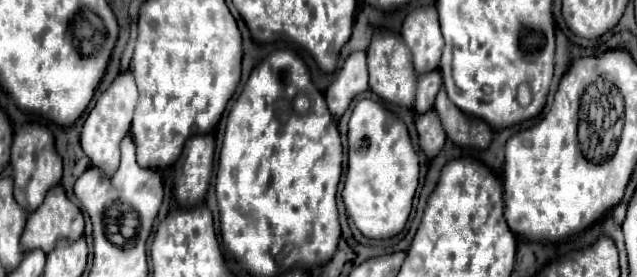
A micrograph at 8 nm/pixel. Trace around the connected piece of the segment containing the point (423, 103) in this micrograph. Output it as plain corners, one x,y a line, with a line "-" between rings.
431,71
431,73
425,73
425,75
419,77
417,99
415,99
415,107
413,107
417,115
427,113
429,109
433,109
435,95
441,89
441,85
443,85
443,79
441,79
439,71

